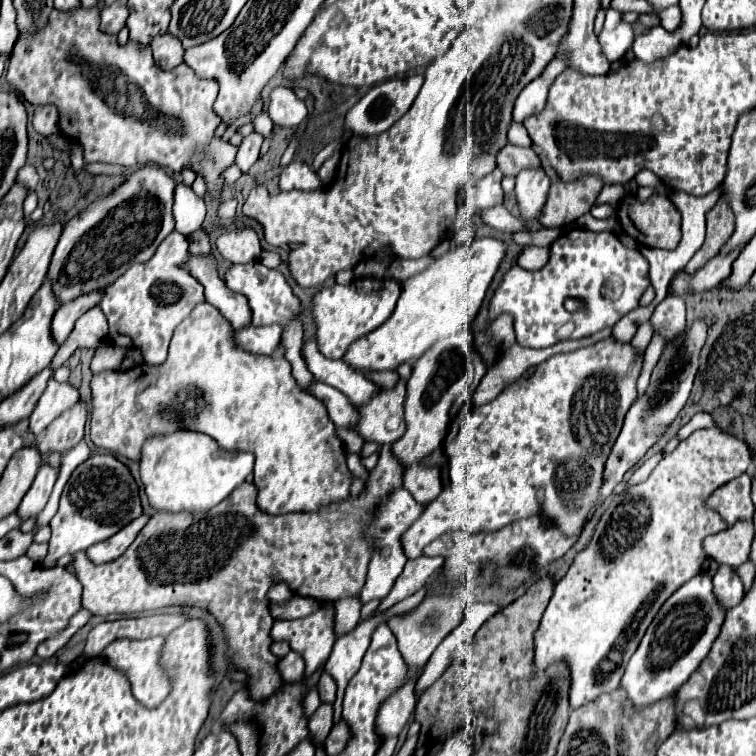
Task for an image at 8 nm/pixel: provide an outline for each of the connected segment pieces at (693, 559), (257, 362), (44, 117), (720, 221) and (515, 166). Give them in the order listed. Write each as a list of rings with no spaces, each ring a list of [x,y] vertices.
[[[703,428],[679,442],[679,446],[655,466],[643,484],[625,490],[619,500],[615,498],[607,506],[589,546],[575,556],[569,572],[555,586],[549,606],[533,636],[533,666],[537,670],[545,670],[557,662],[563,662],[569,668],[569,710],[577,710],[619,686],[631,654],[637,650],[637,644],[659,608],[681,584],[699,574],[699,566],[705,558],[701,548],[703,538],[727,528],[717,512],[705,508],[709,492],[725,484],[725,480],[739,476],[739,472],[745,472],[749,464],[751,454],[743,440],[721,428]]]
[[[207,302],[199,304],[191,312],[191,316],[185,318],[183,324],[175,328],[173,346],[169,348],[169,356],[161,366],[147,366],[147,372],[145,372],[145,364],[139,364],[139,366],[135,366],[131,370],[125,370],[125,372],[101,372],[101,374],[95,374],[93,380],[91,380],[91,390],[93,390],[93,402],[91,402],[90,409],[90,438],[99,448],[105,448],[105,450],[111,450],[115,454],[127,456],[129,460],[139,460],[141,458],[141,448],[151,436],[165,436],[165,434],[177,432],[181,428],[189,428],[189,430],[195,430],[195,432],[209,434],[225,450],[251,450],[255,454],[257,460],[255,460],[255,470],[253,470],[253,476],[255,476],[253,482],[255,482],[255,486],[259,490],[257,504],[259,504],[261,510],[265,510],[269,514],[315,512],[321,506],[329,506],[333,502],[341,502],[341,500],[349,498],[349,488],[351,488],[351,482],[353,482],[353,474],[347,468],[347,450],[345,450],[345,444],[341,442],[341,438],[335,434],[335,424],[329,420],[323,402],[313,398],[311,394],[305,394],[297,386],[297,382],[295,382],[295,378],[291,374],[291,364],[285,360],[283,354],[255,356],[255,354],[245,352],[243,348],[239,348],[231,338],[231,324],[221,316],[221,312],[215,306],[211,306]]]
[[[41,104],[35,108],[33,126],[41,136],[49,136],[57,132],[57,108],[53,104]]]
[[[719,200],[715,204],[715,208],[707,213],[706,240],[703,248],[699,248],[699,252],[689,260],[685,272],[691,274],[697,268],[701,268],[707,260],[717,256],[717,248],[721,246],[721,240],[725,240],[725,236],[729,236],[729,232],[733,232],[733,212],[729,212],[729,208],[725,208],[725,204],[721,204],[721,200]]]
[[[507,144],[501,150],[501,156],[497,156],[497,168],[505,176],[517,176],[521,170],[527,170],[527,168],[539,170],[543,166],[541,166],[541,158],[535,154],[533,148],[519,148],[519,146]]]

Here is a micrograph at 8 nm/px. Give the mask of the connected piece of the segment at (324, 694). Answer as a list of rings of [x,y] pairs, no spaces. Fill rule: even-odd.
[[[321,672],[321,678],[319,678],[319,696],[321,696],[321,702],[329,702],[333,704],[335,702],[335,692],[337,692],[337,684],[335,680],[327,674],[327,672]]]

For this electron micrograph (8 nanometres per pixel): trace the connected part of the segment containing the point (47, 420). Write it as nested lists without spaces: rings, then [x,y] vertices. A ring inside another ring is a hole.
[[[55,378],[49,380],[45,392],[41,394],[33,414],[29,416],[29,430],[35,436],[41,436],[45,428],[61,416],[61,412],[73,408],[79,402],[79,390],[71,382],[57,382]]]

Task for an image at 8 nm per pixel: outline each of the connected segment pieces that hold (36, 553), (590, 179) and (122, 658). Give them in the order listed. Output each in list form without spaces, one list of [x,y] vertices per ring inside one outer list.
[[[33,542],[33,544],[29,546],[27,556],[29,556],[33,562],[41,564],[41,560],[47,556],[47,552],[49,552],[49,546],[47,546],[47,544],[37,544],[37,542]]]
[[[587,176],[573,184],[563,184],[561,180],[551,184],[549,200],[539,222],[547,228],[563,228],[573,224],[579,216],[591,210],[601,188],[603,184],[597,176]]]
[[[153,636],[145,640],[117,639],[102,652],[102,657],[110,666],[125,672],[131,682],[134,697],[149,708],[161,704],[171,692],[169,672],[161,664],[161,654],[163,654],[161,648],[165,646],[165,640],[167,640],[165,636]]]

